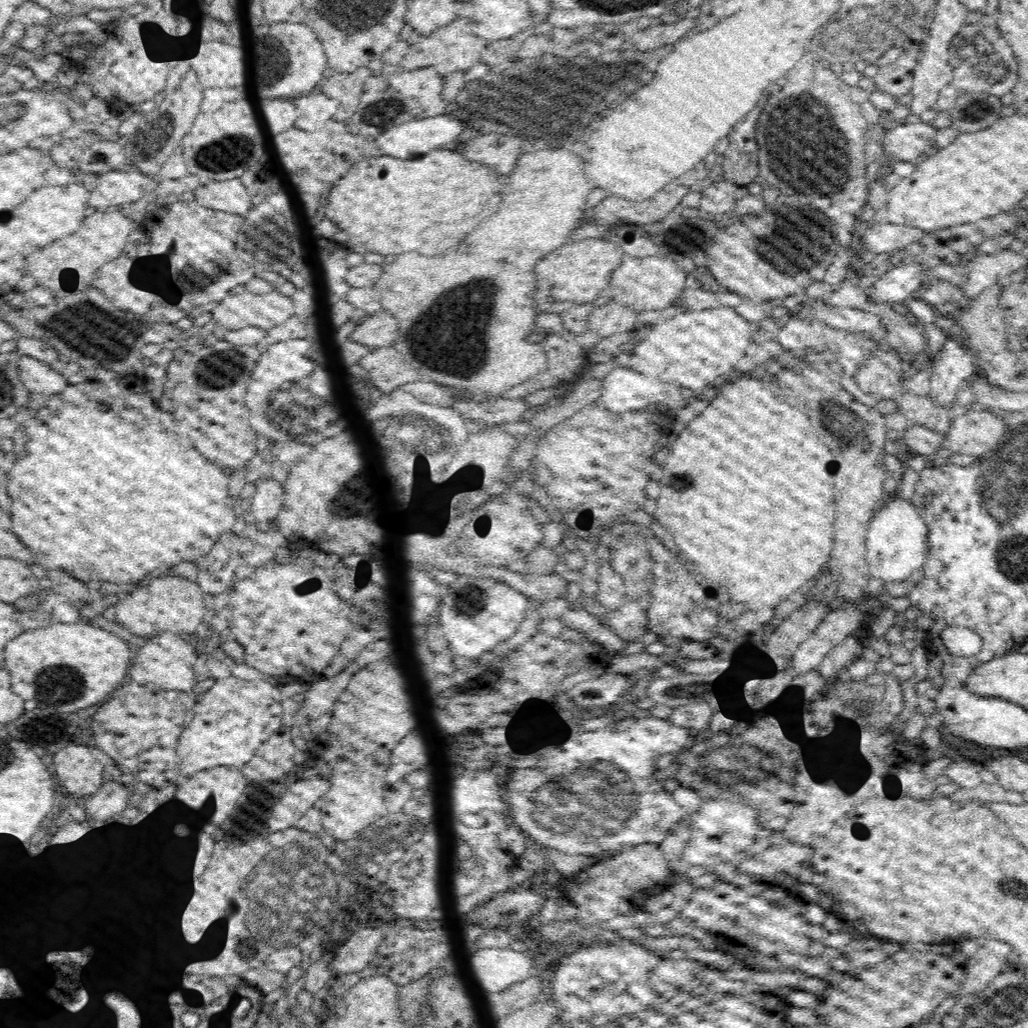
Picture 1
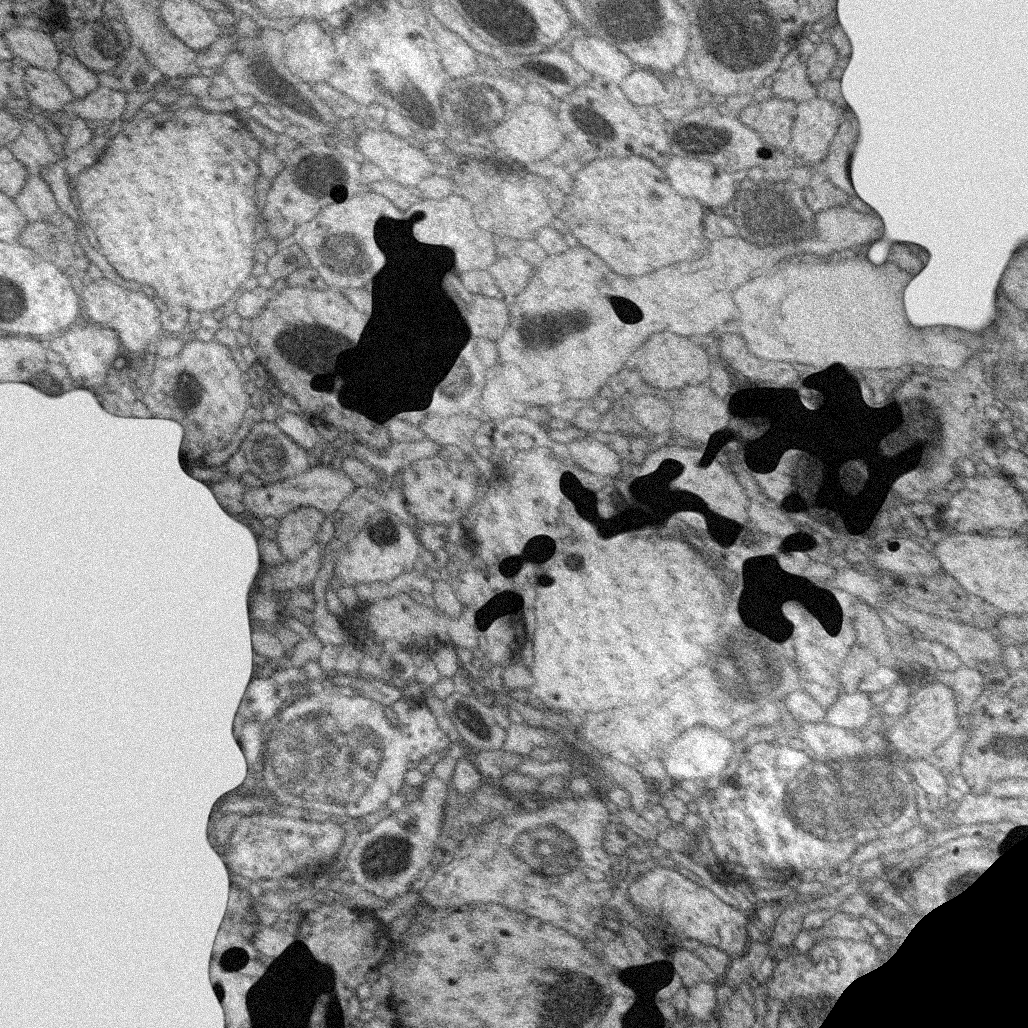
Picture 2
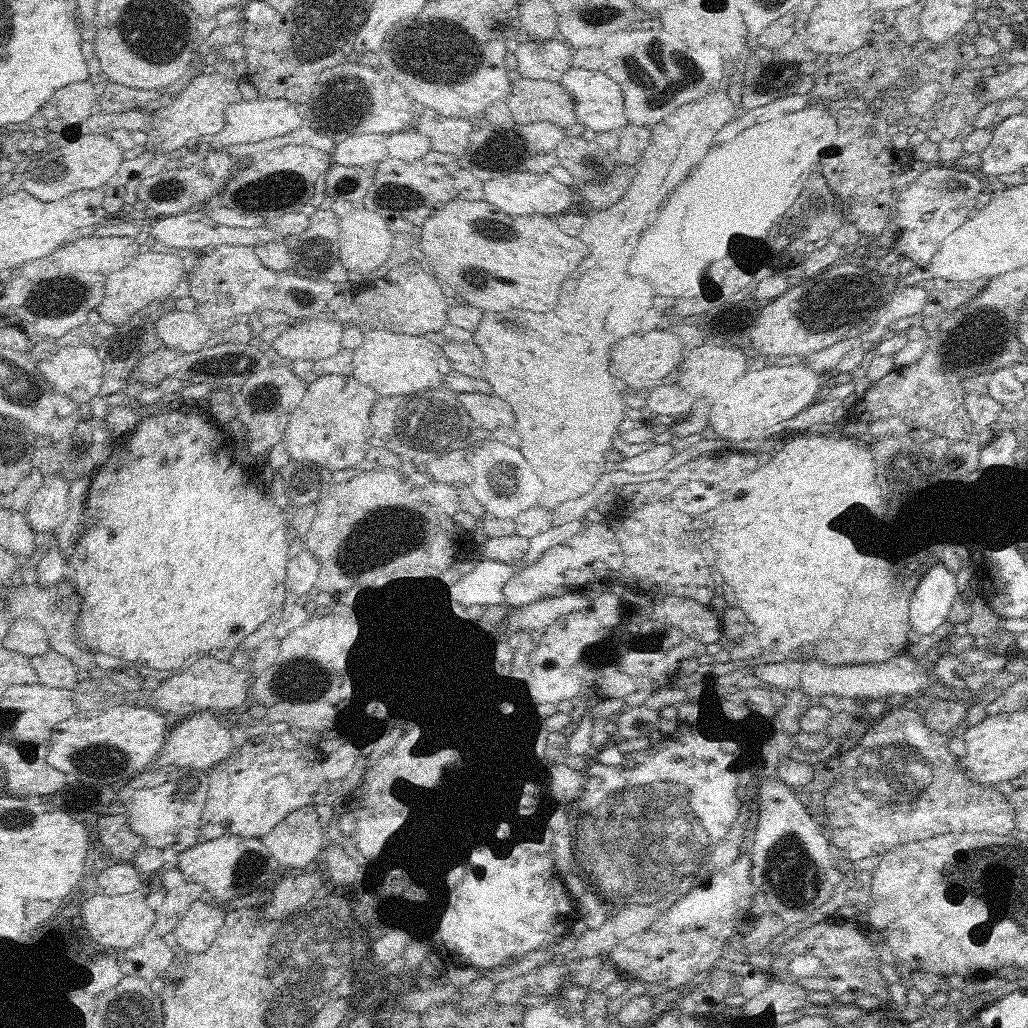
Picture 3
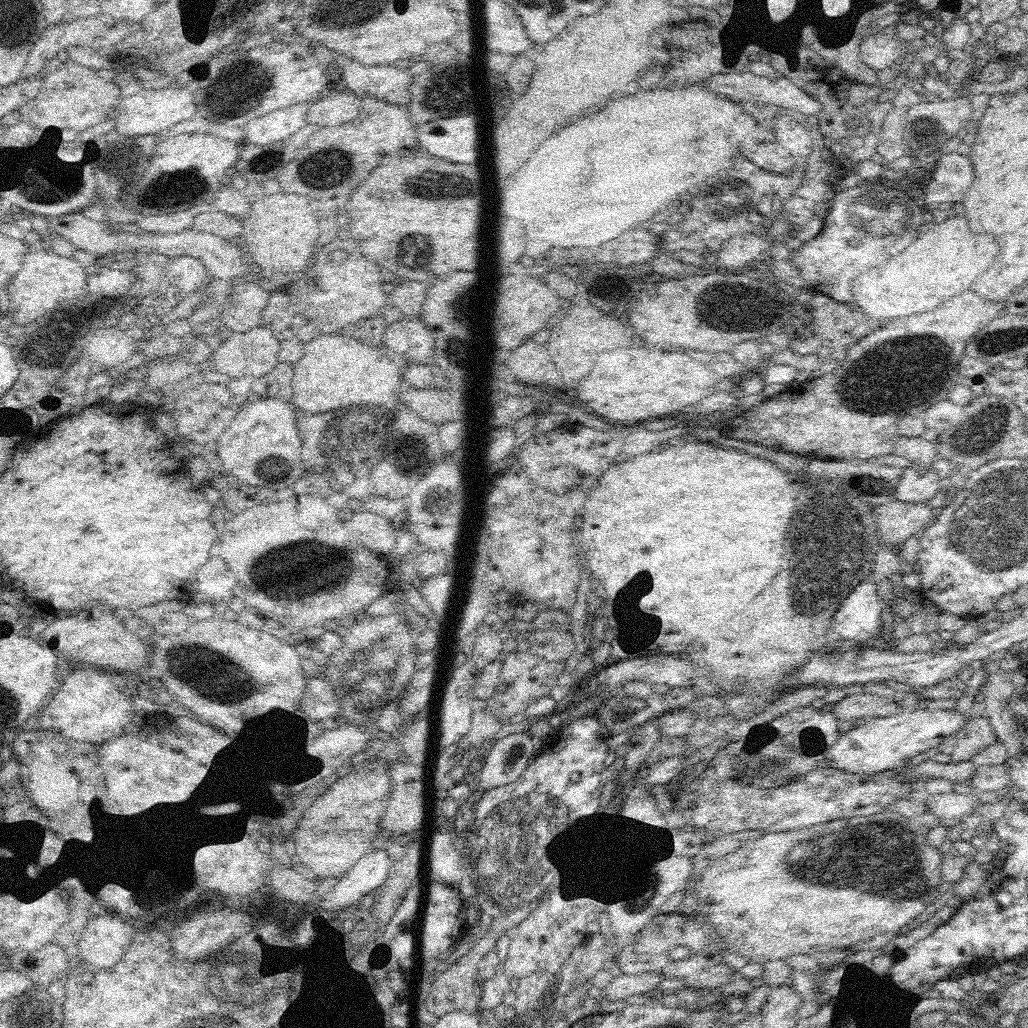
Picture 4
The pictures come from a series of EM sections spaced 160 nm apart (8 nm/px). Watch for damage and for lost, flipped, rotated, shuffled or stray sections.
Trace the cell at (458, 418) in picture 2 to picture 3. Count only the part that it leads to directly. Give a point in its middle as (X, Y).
(538, 521)

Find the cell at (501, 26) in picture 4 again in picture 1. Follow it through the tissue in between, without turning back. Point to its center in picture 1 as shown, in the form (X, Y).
(501, 16)

